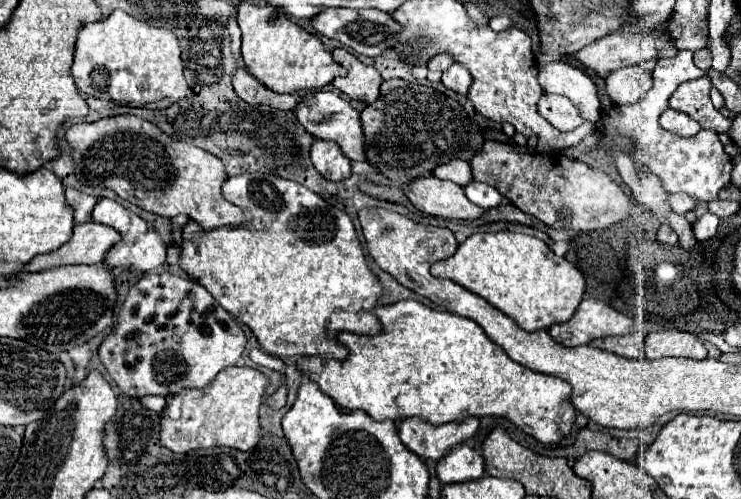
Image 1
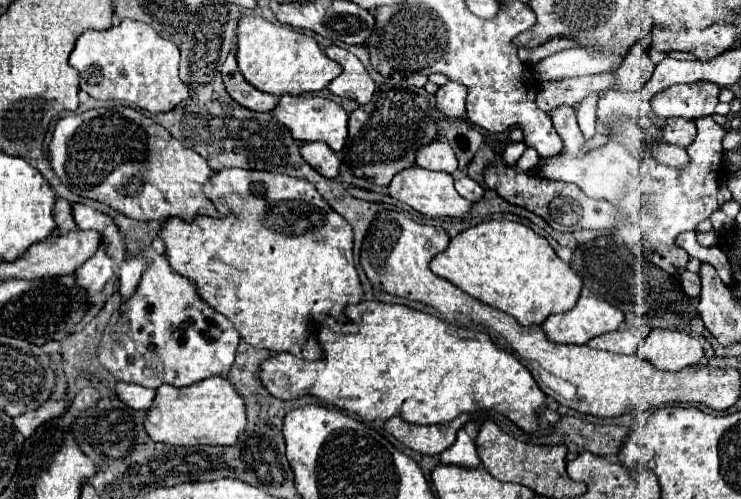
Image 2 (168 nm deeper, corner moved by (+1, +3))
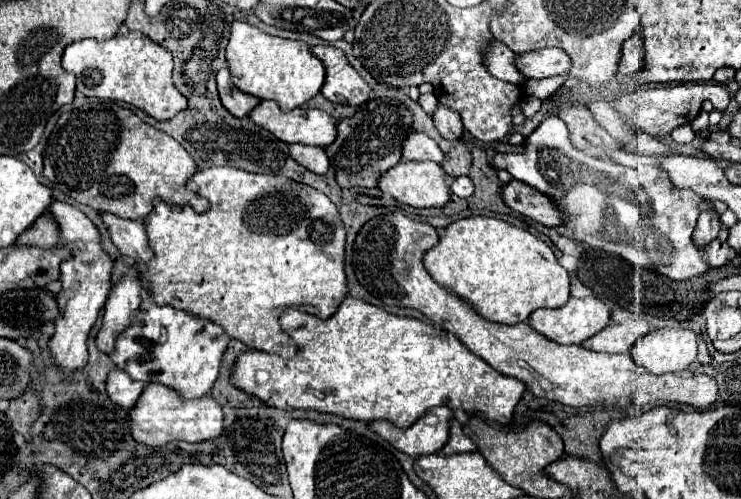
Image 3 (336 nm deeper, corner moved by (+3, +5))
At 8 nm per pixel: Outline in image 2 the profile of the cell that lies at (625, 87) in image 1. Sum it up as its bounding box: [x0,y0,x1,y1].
[615,44,655,92]

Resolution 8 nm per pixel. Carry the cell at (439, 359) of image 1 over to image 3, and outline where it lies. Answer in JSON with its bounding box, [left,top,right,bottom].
[233,296,527,428]

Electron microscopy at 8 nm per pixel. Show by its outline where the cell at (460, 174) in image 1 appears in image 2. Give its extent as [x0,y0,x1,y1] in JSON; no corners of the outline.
[415,140,457,174]

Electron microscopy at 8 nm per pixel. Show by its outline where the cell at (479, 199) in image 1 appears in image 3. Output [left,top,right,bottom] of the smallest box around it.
[451,176,473,198]

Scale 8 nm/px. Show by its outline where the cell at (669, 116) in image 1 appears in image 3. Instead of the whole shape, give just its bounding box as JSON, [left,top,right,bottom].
[671,126,695,144]

